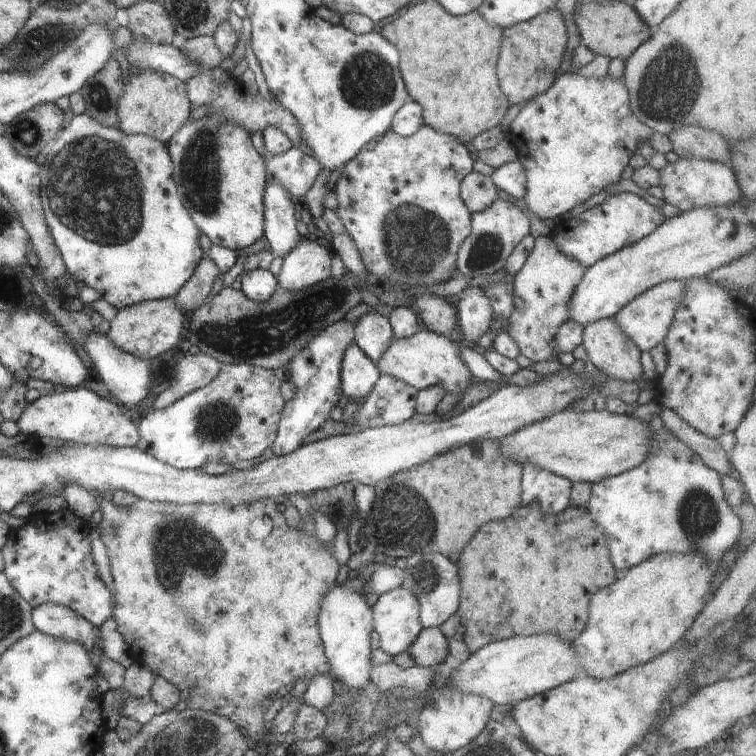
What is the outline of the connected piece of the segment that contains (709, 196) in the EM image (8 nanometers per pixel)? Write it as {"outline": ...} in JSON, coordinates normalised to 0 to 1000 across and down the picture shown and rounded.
{"outline":[[[901,209],[890,217],[884,216],[872,226],[872,247],[878,253],[878,266],[894,272],[902,280],[913,280],[921,275],[950,275],[950,272],[963,272],[983,261],[975,243],[971,228],[958,217],[958,214],[937,214],[921,209]]]}

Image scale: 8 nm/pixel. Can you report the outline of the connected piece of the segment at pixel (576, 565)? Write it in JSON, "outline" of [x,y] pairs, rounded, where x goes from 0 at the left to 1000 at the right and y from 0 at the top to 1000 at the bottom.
{"outline":[[[701,668],[685,669],[685,675],[675,680],[675,685],[664,690],[648,690],[638,696],[638,701],[630,702],[603,743],[608,771],[604,813],[616,828],[612,848],[623,865],[659,844],[675,844],[677,828],[680,839],[738,836],[751,847],[759,847],[772,833],[783,786],[791,783],[796,775],[808,774],[819,762],[804,735],[803,712],[796,709],[798,701],[791,701],[791,696],[786,693],[778,683],[775,669],[751,668],[738,683],[730,683],[728,679],[718,679],[712,668]]]}

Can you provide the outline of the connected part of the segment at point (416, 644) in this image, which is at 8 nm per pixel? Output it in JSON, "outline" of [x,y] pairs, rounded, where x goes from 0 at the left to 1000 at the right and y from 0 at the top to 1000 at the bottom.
{"outline":[[[582,829],[560,831],[550,847],[538,857],[545,873],[557,882],[577,882],[594,866],[594,847]]]}

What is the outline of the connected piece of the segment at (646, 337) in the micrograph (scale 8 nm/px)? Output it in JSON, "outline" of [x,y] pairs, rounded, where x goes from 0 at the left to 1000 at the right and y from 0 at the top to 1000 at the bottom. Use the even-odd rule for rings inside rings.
{"outline":[[[905,372],[876,373],[817,410],[817,414],[812,415],[812,426],[823,434],[823,439],[839,452],[840,458],[844,458],[848,467],[860,464],[881,447],[892,413],[897,407],[897,399],[902,399],[902,389],[905,389]]]}

